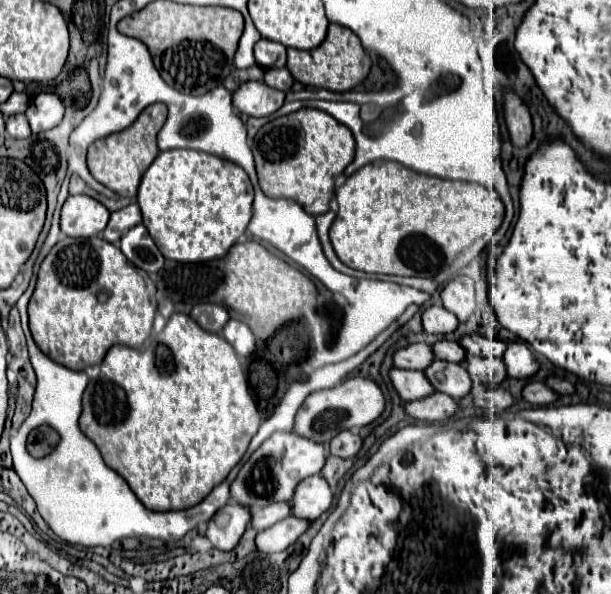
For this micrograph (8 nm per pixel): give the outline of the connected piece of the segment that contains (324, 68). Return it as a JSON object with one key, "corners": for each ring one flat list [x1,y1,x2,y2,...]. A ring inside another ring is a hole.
{"corners":[[329,25,325,41,311,51,299,51,299,49,287,49,287,69,293,73,293,77,309,87,323,87,331,91,349,91,355,85,359,85,371,67,371,59,367,57,365,49,361,47,361,41,357,35,353,35,347,27]]}

